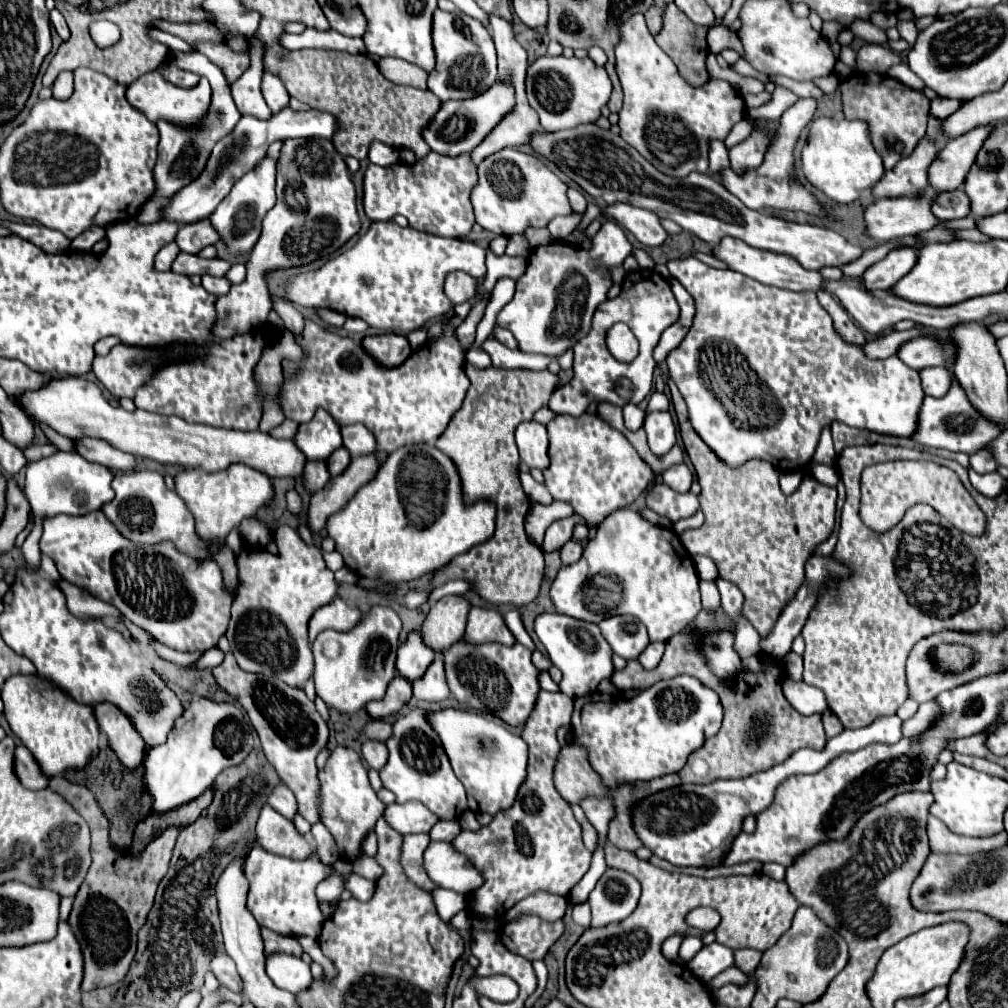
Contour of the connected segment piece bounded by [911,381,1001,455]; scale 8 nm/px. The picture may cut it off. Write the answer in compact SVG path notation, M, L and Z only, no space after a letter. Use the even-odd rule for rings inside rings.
M955 381L945 397L941 397L941 399L925 397L923 399L923 405L921 405L919 415L917 415L917 429L911 435L911 439L921 443L921 445L927 445L927 447L939 447L939 449L961 451L961 453L971 455L971 453L983 449L987 443L991 443L999 433L1001 433L999 427L987 423L987 419L983 419L971 407L965 391Z

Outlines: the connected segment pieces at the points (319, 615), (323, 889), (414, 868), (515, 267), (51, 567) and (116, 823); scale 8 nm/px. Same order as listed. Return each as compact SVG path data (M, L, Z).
M335 597L329 605L321 607L315 611L313 619L308 625L308 636L311 643L315 637L325 631L325 629L335 629L335 631L349 631L353 629L359 621L363 619L363 613L357 607L347 605L343 599Z
M329 877L323 883L319 883L315 893L317 893L319 901L333 901L343 893L343 883L339 877Z
M415 833L415 835L403 835L401 843L401 867L403 871L409 871L409 879L421 887L421 889L435 889L431 879L427 879L427 873L423 871L423 851L429 843L429 835Z
M487 248L485 261L487 271L485 281L482 283L483 289L491 291L501 277L513 277L514 280L517 280L517 277L525 272L527 261L527 258L521 256L493 255L493 252Z
M42 554L40 569L41 569L41 571L43 571L45 573L49 572L50 578L55 582L58 582L61 579L61 576L55 566L55 564L53 563L53 560L49 559L49 557L47 557L44 554Z
M103 747L99 755L85 767L83 783L91 789L97 803L101 803L105 817L109 819L109 837L115 849L127 849L131 845L135 825L147 817L147 807L151 807L151 803L147 803L147 795L141 791L143 787L139 787L139 775L143 775L143 767L127 771L107 747Z

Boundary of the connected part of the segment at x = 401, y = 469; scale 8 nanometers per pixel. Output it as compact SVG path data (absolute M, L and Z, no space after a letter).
M421 443L393 451L375 477L355 493L347 507L329 517L325 529L335 541L335 549L343 555L345 565L359 577L409 582L447 565L455 555L487 541L495 531L495 505L483 501L465 507L455 465L433 445Z

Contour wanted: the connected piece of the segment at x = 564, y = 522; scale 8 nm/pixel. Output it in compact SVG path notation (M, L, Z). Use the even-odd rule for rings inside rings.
M574 514L573 517L561 519L561 521L553 521L549 525L549 529L545 531L545 541L543 541L543 551L557 551L563 543L567 543L571 539L571 531L577 524L584 524L585 520L579 515Z

